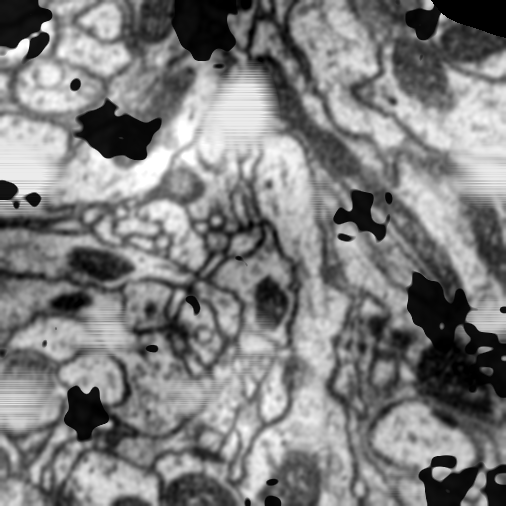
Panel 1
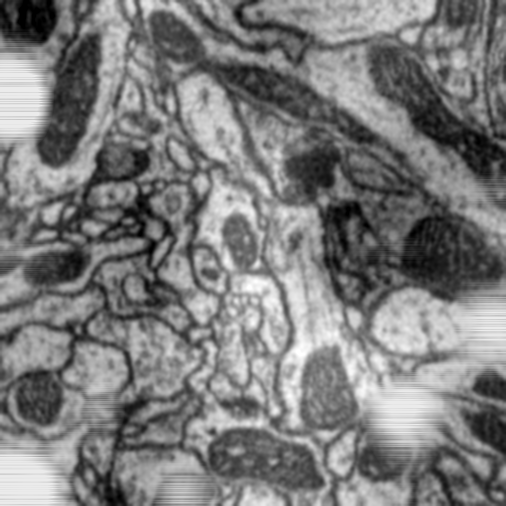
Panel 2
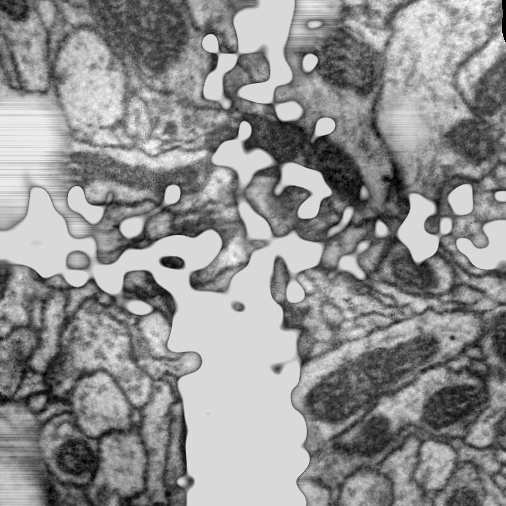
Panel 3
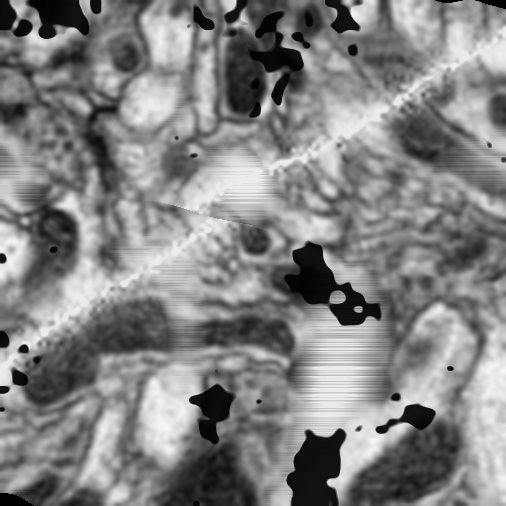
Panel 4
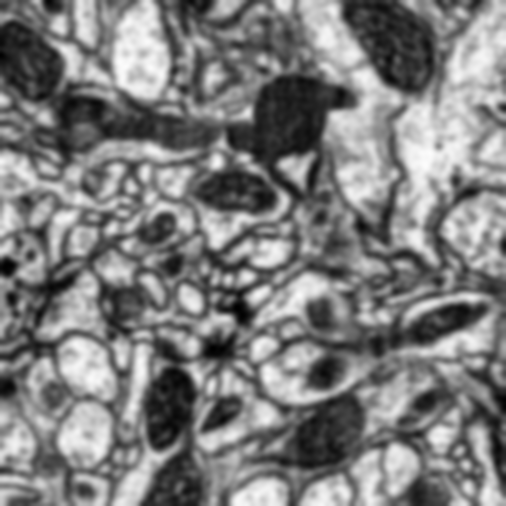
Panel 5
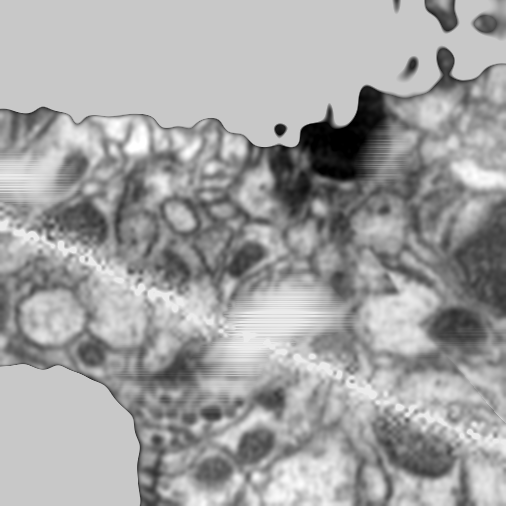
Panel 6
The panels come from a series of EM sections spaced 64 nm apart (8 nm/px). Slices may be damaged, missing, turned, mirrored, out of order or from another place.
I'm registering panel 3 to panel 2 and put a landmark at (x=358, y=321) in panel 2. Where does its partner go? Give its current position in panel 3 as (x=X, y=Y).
(x=100, y=132)

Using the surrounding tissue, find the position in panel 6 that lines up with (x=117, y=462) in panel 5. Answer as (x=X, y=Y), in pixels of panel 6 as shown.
(x=29, y=280)

